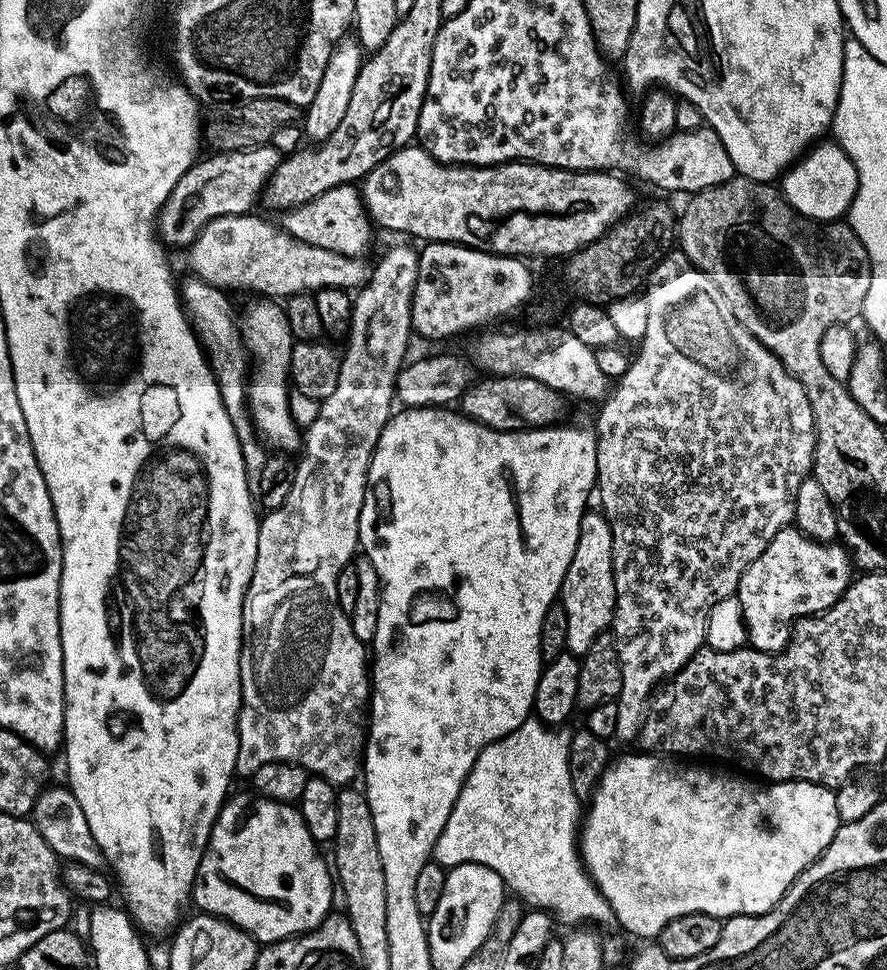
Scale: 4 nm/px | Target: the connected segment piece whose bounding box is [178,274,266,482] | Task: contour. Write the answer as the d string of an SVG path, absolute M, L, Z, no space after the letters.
M188 274L184 281L181 279L178 291L183 311L202 341L208 365L211 366L216 376L216 384L220 387L220 397L236 427L248 479L255 482L258 474L262 474L266 448L254 435L254 429L246 419L246 377L250 372L250 356L244 347L244 339L240 336L237 317L235 315L232 317L232 304L228 301L229 293L225 289L215 288L213 284L195 274Z

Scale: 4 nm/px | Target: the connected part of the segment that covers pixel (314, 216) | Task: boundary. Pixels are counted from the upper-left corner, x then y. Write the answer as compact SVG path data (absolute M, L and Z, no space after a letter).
M350 184L326 190L326 194L318 194L318 198L306 202L301 208L293 208L287 213L286 220L286 231L296 240L357 258L365 255L363 252L367 250L374 233L374 225L364 209L361 189Z

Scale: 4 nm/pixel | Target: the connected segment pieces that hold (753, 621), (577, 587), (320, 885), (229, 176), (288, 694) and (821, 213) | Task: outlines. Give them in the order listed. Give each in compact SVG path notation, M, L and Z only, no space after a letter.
M795 526L784 528L768 543L766 550L742 574L738 599L744 615L744 627L748 632L748 644L759 652L781 652L792 639L792 630L801 616L814 616L825 612L830 605L845 595L852 580L854 565L847 548L839 542L811 540Z
M585 511L578 530L578 546L574 546L574 558L570 570L560 587L559 603L566 610L566 649L581 657L594 643L594 638L609 631L616 609L616 587L612 569L612 535L608 519L603 511Z
M255 795L236 796L225 803L216 816L216 821L212 827L212 833L208 839L208 848L204 851L202 862L196 871L196 880L192 883L191 903L197 904L201 913L217 916L219 920L227 920L228 923L240 928L243 932L248 932L261 945L277 944L280 940L285 940L287 936L301 936L304 932L314 930L326 919L333 911L332 906L332 888L334 885L334 876L330 871L330 864L320 857L318 849L318 841L310 834L310 830L306 830L306 822L302 818L299 807L290 804L280 804L276 800L266 800L257 798Z
M271 144L208 155L212 156L205 155L197 159L190 170L186 170L186 174L178 178L174 190L170 190L166 202L160 207L160 215L156 218L154 228L159 239L169 249L187 249L196 235L214 218L251 213L255 209L252 207L261 199L270 174L274 174L282 159L282 153L274 150Z
M396 244L380 261L376 268L371 269L367 284L355 293L352 301L352 319L347 331L348 349L343 349L340 358L340 373L338 386L334 386L334 394L320 404L318 418L307 425L302 432L302 451L298 456L294 486L290 486L290 494L286 494L286 502L261 519L258 530L258 554L254 562L254 574L248 583L242 606L242 650L240 651L240 713L238 714L238 762L236 771L244 778L250 778L258 770L258 766L270 762L295 762L305 768L313 776L321 776L326 782L337 786L348 786L352 780L361 775L364 759L364 745L370 723L370 660L364 657L365 641L358 639L352 629L349 613L338 606L338 574L343 568L353 563L358 552L360 538L360 511L364 501L364 489L368 486L368 467L376 449L378 438L386 426L386 422L394 414L394 397L396 395L396 375L404 367L408 356L408 339L413 339L412 327L412 295L418 278L418 262L420 257L417 249L407 248L404 244Z
M820 142L809 147L782 177L784 201L799 216L804 216L808 220L836 222L847 217L848 207L851 206L857 190L858 170L835 142Z

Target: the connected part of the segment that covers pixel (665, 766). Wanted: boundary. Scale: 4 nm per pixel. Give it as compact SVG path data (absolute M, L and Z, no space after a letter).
M660 754L639 755L624 756L617 764L616 761L609 763L598 786L592 792L592 799L583 813L582 823L578 829L580 858L584 862L591 883L600 889L600 893L614 910L616 924L624 927L632 936L659 937L666 922L682 914L701 912L727 918L729 916L760 916L763 912L769 912L784 897L791 884L824 853L826 846L834 838L834 834L842 823L836 805L836 792L833 789L824 788L821 784L811 784L805 780L786 780L767 784L757 782L755 779L752 781L743 780L740 776L727 776L724 772L711 772L708 768L699 768L696 765L699 763L696 762L677 762L675 759L665 758Z

